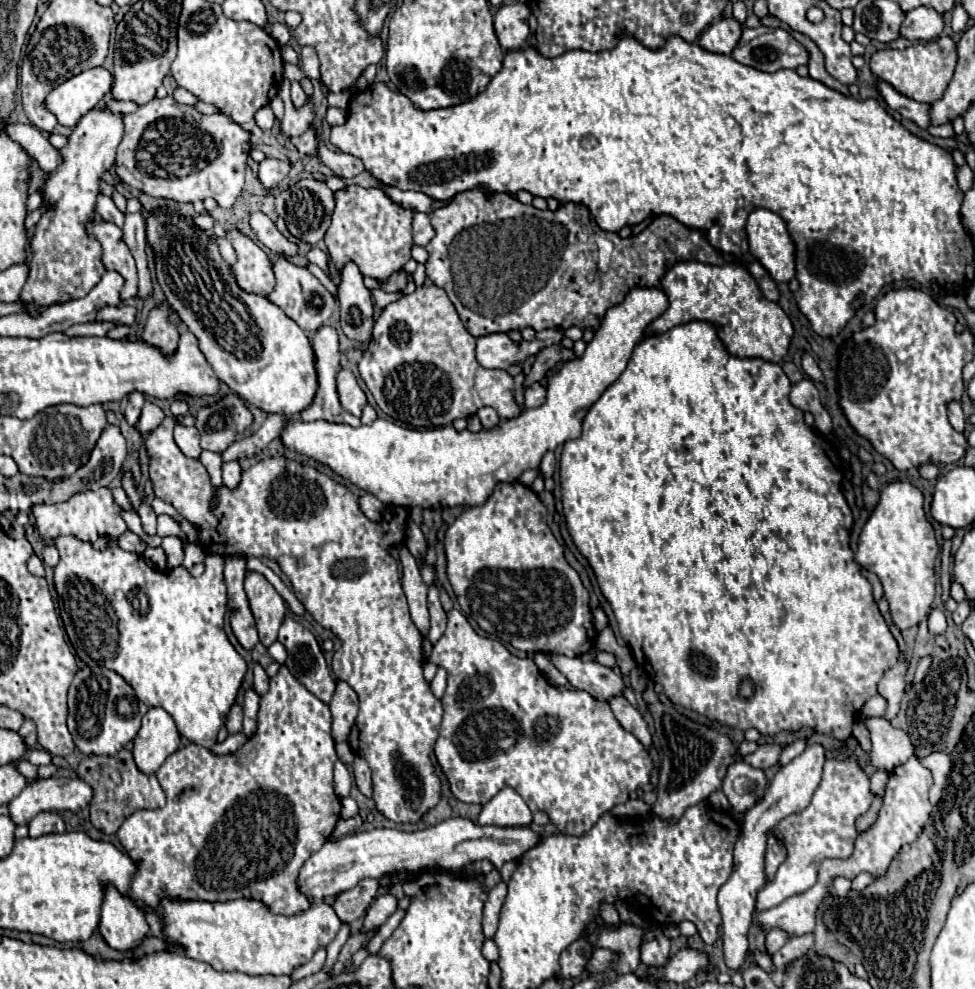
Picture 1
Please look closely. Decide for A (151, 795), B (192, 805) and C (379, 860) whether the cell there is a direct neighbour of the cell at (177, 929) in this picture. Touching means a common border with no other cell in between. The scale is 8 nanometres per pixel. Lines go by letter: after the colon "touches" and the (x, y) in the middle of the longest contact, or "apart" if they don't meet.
A: apart
B: touches (234, 899)
C: touches (316, 900)

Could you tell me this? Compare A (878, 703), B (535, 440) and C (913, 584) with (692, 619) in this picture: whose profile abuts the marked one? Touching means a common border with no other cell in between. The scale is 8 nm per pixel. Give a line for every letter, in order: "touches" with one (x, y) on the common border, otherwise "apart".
A: touches (865, 703)
B: touches (603, 392)
C: touches (856, 560)

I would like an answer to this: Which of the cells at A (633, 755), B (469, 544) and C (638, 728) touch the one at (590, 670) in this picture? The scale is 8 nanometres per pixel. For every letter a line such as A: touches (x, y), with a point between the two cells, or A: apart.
A: touches (589, 694)
B: touches (562, 654)
C: touches (613, 696)

